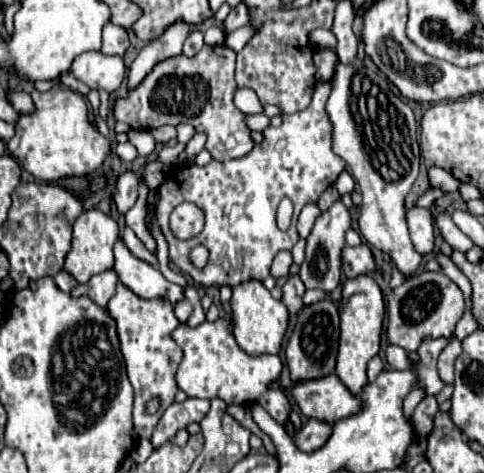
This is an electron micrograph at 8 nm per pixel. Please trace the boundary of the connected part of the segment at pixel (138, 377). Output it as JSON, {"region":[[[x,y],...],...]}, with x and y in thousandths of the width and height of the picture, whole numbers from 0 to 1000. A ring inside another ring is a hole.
{"region":[[[244,600],[240,622],[223,638],[223,660],[240,672],[244,706],[248,706],[248,736],[260,761],[260,786],[277,820],[277,909],[289,926],[310,926],[318,901],[335,884],[339,867],[360,850],[360,833],[368,825],[360,791],[376,761],[372,732],[351,715],[351,702],[372,687],[357,649],[339,634],[293,634],[256,600]],[[310,841],[331,841],[331,867],[318,879],[298,875],[298,858]]]}

